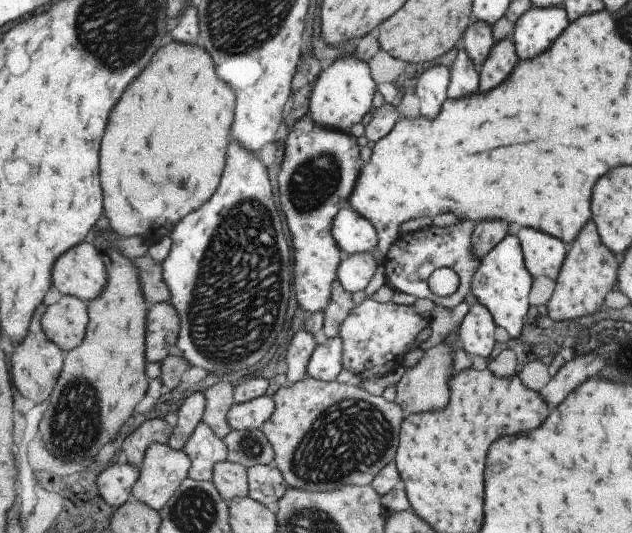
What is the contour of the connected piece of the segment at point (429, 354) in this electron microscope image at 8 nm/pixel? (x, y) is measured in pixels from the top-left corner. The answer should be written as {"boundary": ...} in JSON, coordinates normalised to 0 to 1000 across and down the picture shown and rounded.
{"boundary":[[[701,638],[691,649],[669,660],[666,675],[657,687],[644,690],[644,698],[623,724],[627,732],[623,752],[641,779],[660,777],[672,769],[695,769],[707,758],[710,702],[704,690],[715,687],[712,653],[703,645]]]}

